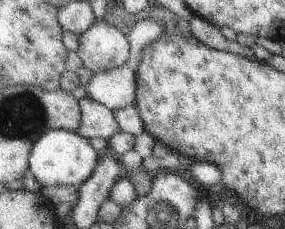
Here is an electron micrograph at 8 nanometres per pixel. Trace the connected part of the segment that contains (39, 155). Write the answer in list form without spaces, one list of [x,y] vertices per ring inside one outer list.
[[[53,130],[43,134],[35,145],[32,145],[29,156],[29,173],[41,188],[49,186],[81,187],[91,177],[100,162],[97,151],[88,140],[77,132],[67,130]]]

